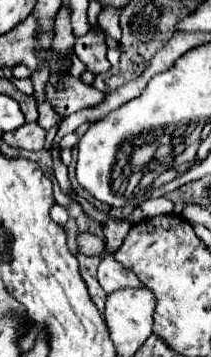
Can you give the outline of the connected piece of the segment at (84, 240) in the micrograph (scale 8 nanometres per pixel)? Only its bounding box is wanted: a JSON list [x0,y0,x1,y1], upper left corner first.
[78,232,106,256]

